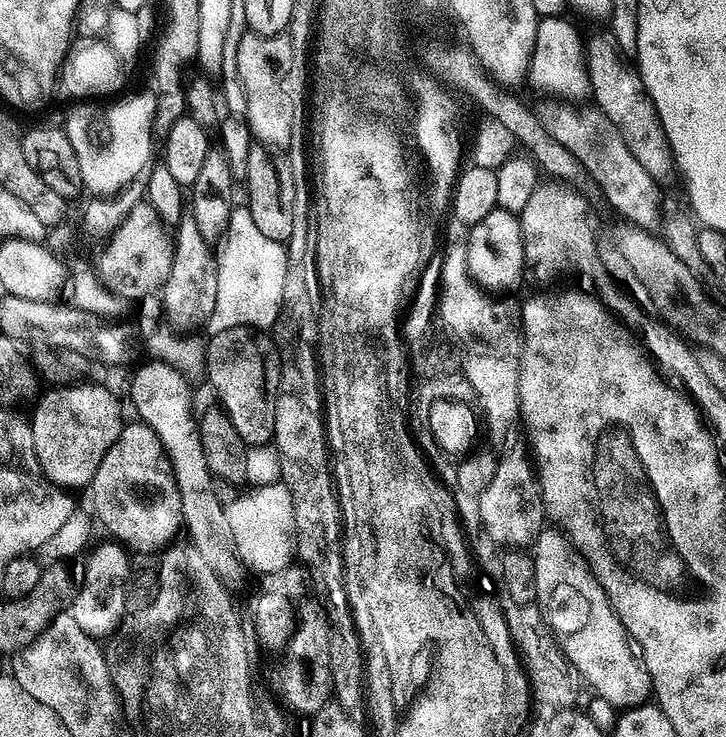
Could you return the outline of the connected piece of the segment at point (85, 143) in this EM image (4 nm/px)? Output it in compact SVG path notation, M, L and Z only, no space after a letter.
M155 91L136 92L133 96L128 96L125 100L117 99L117 104L112 104L103 112L96 102L80 102L77 108L72 108L68 112L68 124L66 131L70 138L70 146L74 146L74 154L78 154L78 166L82 170L82 182L85 189L93 197L113 197L117 192L134 178L140 165L153 159L152 147L152 123L154 122L154 110L156 109Z

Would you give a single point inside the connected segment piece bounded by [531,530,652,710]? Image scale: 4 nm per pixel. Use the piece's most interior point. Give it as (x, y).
(574, 605)

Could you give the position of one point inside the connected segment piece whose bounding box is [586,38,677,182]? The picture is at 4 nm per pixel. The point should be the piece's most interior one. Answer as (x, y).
(620, 94)

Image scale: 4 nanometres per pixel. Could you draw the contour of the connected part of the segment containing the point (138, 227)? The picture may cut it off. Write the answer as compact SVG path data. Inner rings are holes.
M143 202L134 206L122 226L107 237L105 244L108 245L100 254L98 279L113 294L126 302L138 302L146 296L157 295L163 289L174 262L174 236L152 204Z

